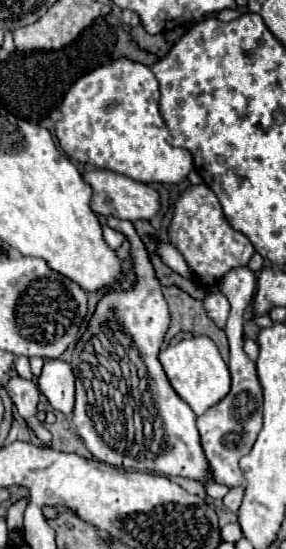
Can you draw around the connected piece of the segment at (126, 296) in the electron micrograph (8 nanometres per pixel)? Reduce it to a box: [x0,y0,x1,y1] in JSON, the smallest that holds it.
[70,218,228,500]

